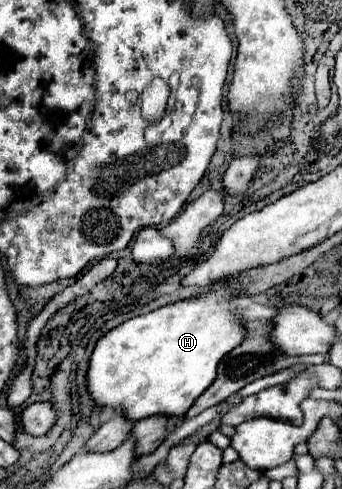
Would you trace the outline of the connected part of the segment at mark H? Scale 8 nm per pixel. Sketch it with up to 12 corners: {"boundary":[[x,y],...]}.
{"boundary":[[232,290],[106,332],[86,390],[128,422],[184,418],[244,326]]}

